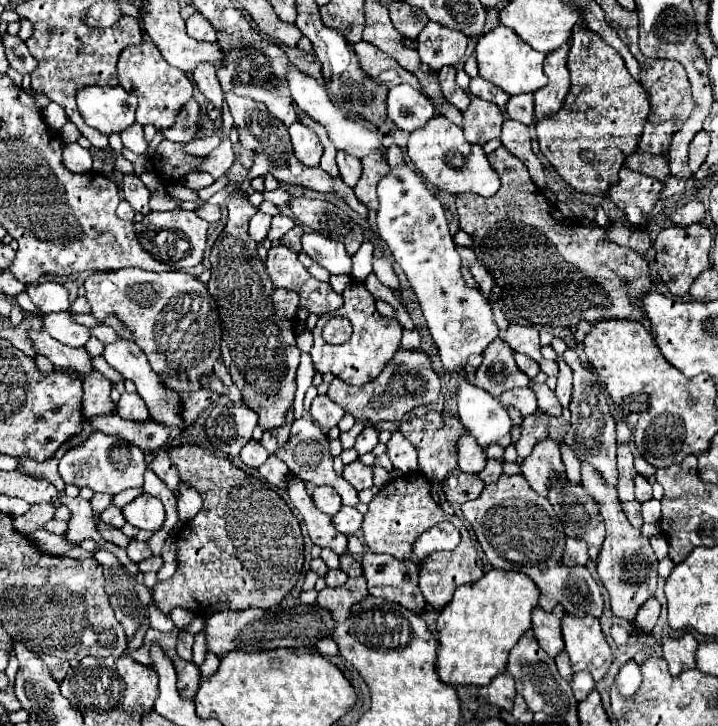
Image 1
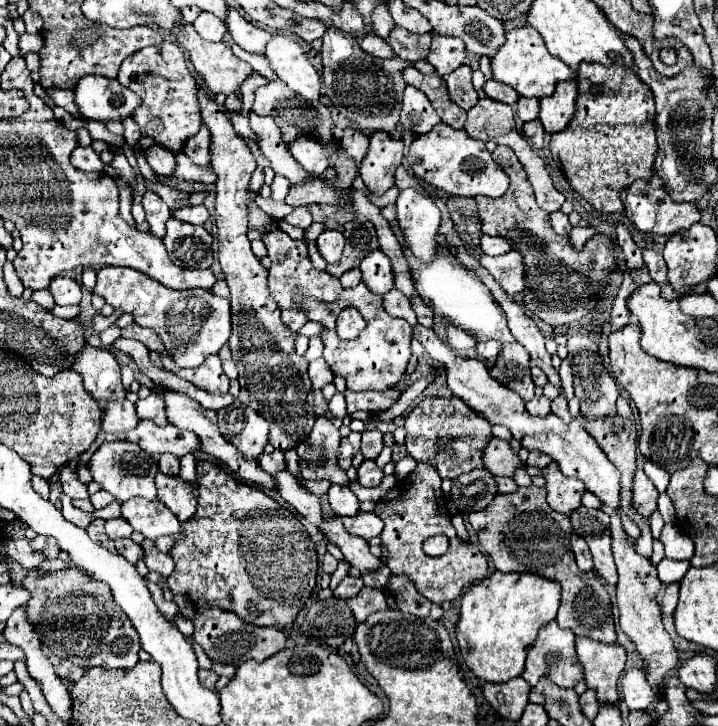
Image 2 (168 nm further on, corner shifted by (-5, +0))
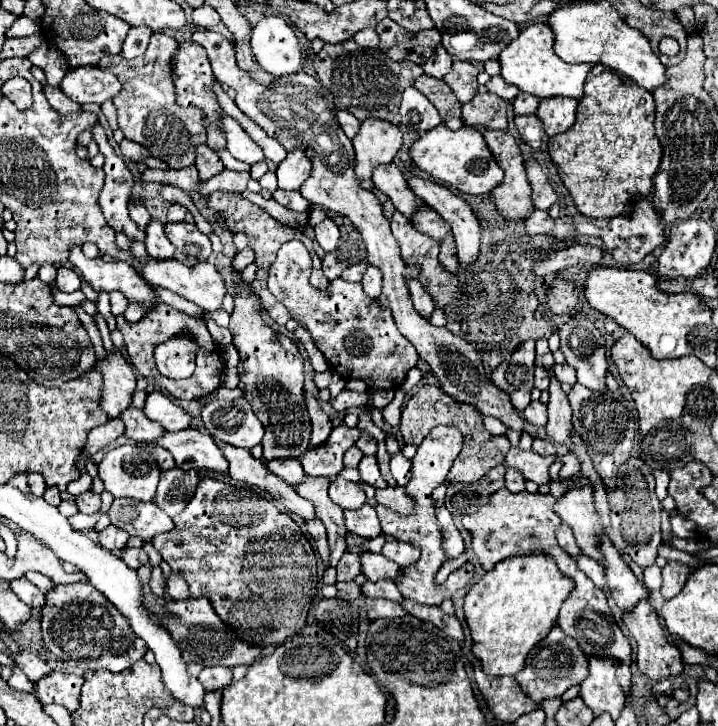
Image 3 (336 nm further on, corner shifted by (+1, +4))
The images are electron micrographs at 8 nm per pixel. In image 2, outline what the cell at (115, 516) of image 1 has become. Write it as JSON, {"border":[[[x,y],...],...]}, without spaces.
{"border":[[[111,518],[105,522],[105,532],[111,540],[113,538],[129,538],[133,534],[133,528],[123,518]]]}

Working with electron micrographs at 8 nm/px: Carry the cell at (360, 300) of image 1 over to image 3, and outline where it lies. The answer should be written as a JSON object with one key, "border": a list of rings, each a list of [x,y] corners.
{"border":[[[299,240],[283,244],[275,262],[269,268],[267,288],[287,306],[289,314],[311,332],[317,348],[325,354],[329,366],[345,376],[363,380],[369,390],[397,390],[407,372],[417,364],[419,356],[413,344],[397,330],[389,308],[383,308],[379,300],[369,298],[361,284],[333,280],[325,290],[317,290],[309,284],[311,254]]]}

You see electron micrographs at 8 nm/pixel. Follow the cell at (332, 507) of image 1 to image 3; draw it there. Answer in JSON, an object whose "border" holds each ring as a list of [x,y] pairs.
{"border":[[[337,476],[335,482],[331,482],[329,486],[329,496],[335,504],[339,504],[343,510],[353,510],[353,508],[361,508],[367,502],[367,496],[363,492],[363,488],[357,482],[349,482],[341,476]]]}

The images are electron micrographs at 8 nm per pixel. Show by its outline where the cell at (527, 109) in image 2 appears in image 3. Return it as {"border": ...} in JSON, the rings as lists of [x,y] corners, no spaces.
{"border":[[[519,92],[519,96],[513,100],[515,114],[535,114],[539,108],[539,98],[533,94]]]}

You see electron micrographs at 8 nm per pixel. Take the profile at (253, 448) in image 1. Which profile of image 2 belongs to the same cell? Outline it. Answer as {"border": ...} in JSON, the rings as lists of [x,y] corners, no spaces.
{"border":[[[273,450],[271,454],[267,454],[267,452],[259,454],[257,462],[267,474],[275,474],[285,468],[285,458],[283,458],[283,452],[279,452],[279,450]]]}

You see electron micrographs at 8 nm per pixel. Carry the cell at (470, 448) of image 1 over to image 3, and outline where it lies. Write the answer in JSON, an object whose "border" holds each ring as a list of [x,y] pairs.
{"border":[[[517,446],[517,448],[509,448],[507,458],[505,458],[505,466],[521,468],[525,478],[535,484],[551,484],[553,478],[549,476],[549,466],[557,460],[559,460],[559,456],[545,456],[543,458],[533,450],[521,450]]]}

